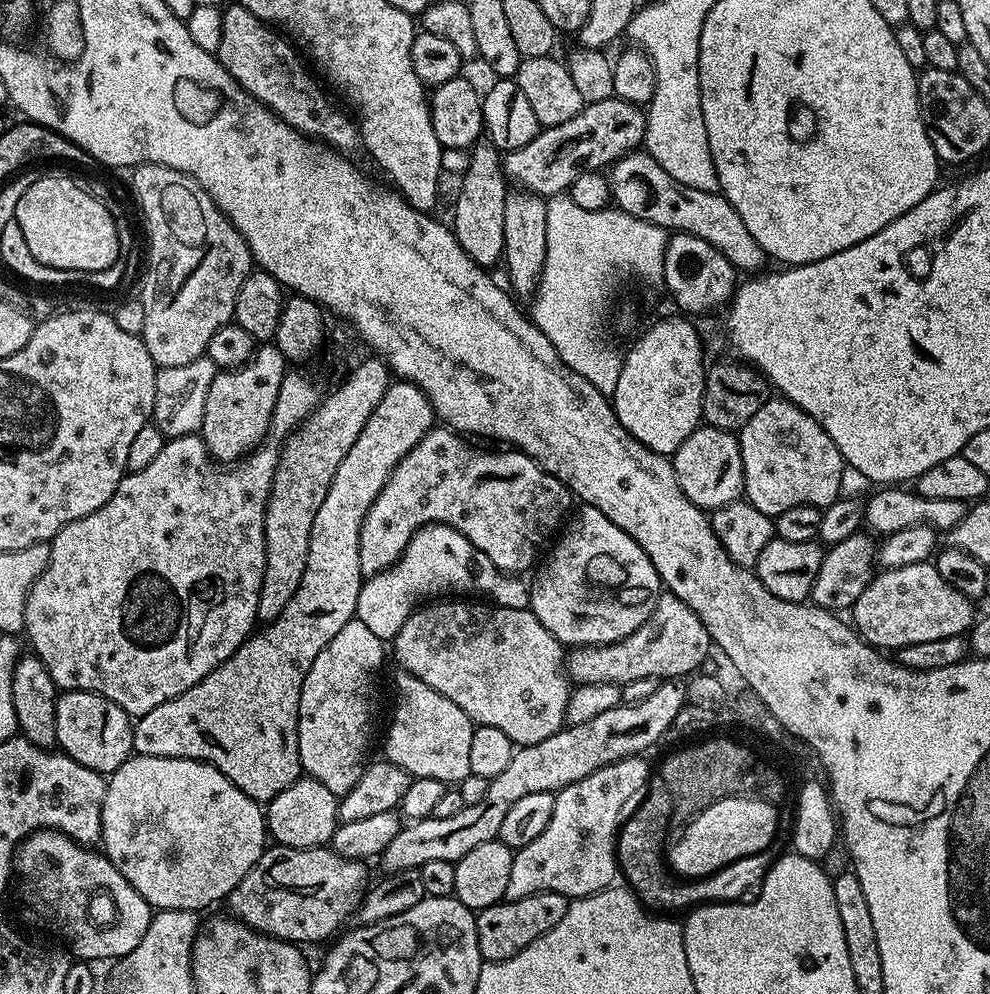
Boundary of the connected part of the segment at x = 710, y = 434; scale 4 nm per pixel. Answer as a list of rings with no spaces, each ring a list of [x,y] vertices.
[[[707,426],[695,428],[670,459],[678,486],[682,486],[686,498],[699,508],[715,510],[741,499],[744,490],[742,450],[739,439],[733,433]]]

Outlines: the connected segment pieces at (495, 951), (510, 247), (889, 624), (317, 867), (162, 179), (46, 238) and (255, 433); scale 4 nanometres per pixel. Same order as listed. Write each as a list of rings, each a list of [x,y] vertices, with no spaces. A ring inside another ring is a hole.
[[[539,892],[530,894],[530,898],[517,900],[501,900],[494,906],[486,906],[475,913],[476,929],[478,930],[478,950],[481,961],[491,962],[514,958],[518,950],[526,950],[530,942],[542,938],[546,930],[558,926],[562,914],[566,914],[569,897],[553,892]]]
[[[509,191],[506,198],[506,215],[502,221],[504,235],[503,267],[508,267],[508,284],[511,295],[516,298],[536,295],[540,275],[546,262],[546,210],[548,201],[537,192]]]
[[[929,562],[887,568],[873,575],[851,607],[850,620],[872,647],[895,650],[918,642],[935,642],[937,638],[964,636],[974,623],[972,608],[973,601],[958,594],[954,586],[947,585],[935,563]]]
[[[268,846],[250,874],[230,893],[226,904],[236,908],[235,915],[255,932],[305,946],[327,936],[335,937],[345,927],[348,915],[363,904],[364,893],[370,887],[364,868],[367,868],[365,861],[342,858],[328,846]]]
[[[138,164],[131,169],[130,176],[132,176],[132,192],[136,195],[141,210],[144,211],[145,222],[148,223],[149,248],[146,266],[151,268],[152,276],[149,276],[146,272],[142,276],[148,282],[148,343],[145,344],[146,350],[150,350],[150,358],[154,358],[157,369],[169,368],[170,366],[186,366],[186,362],[194,362],[194,358],[207,353],[210,338],[214,338],[214,334],[218,330],[222,330],[222,326],[233,323],[236,314],[238,290],[242,290],[242,282],[246,282],[246,278],[254,270],[252,252],[246,246],[242,234],[238,234],[236,227],[226,219],[219,206],[210,198],[210,194],[206,194],[206,190],[192,176],[161,164]]]
[[[68,176],[33,179],[30,190],[18,201],[16,221],[22,226],[22,238],[26,238],[30,254],[34,254],[38,262],[73,270],[98,271],[110,267],[118,258],[118,234],[110,210],[99,195],[91,196]]]
[[[264,342],[252,353],[252,358],[237,368],[226,368],[217,371],[214,382],[210,382],[210,390],[206,398],[206,414],[202,418],[199,435],[204,438],[204,445],[213,460],[217,462],[235,462],[244,459],[259,444],[263,444],[268,427],[274,414],[274,402],[278,400],[278,390],[282,386],[282,378],[286,371],[284,356],[277,350],[275,343]]]

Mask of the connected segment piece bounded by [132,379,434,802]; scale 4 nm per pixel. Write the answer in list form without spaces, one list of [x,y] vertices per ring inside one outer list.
[[[397,379],[389,383],[386,394],[382,394],[382,402],[370,414],[366,427],[354,446],[342,458],[338,471],[334,474],[334,482],[330,482],[330,491],[318,514],[314,518],[314,526],[310,529],[310,554],[306,554],[306,570],[302,573],[302,582],[298,582],[298,590],[286,610],[278,614],[278,618],[267,626],[253,631],[238,650],[226,662],[222,662],[202,682],[190,686],[178,698],[170,698],[170,702],[162,702],[162,706],[154,706],[150,714],[139,717],[132,725],[132,747],[138,756],[165,756],[166,758],[186,758],[187,760],[205,760],[213,764],[238,790],[257,802],[273,800],[286,786],[301,779],[300,755],[298,754],[298,702],[302,682],[306,682],[306,674],[310,674],[310,666],[314,666],[314,658],[322,654],[326,642],[346,626],[346,622],[354,619],[358,606],[358,594],[362,577],[358,562],[358,538],[362,530],[362,522],[374,506],[374,498],[386,486],[394,466],[418,446],[418,442],[434,427],[432,403],[416,384],[408,380]]]

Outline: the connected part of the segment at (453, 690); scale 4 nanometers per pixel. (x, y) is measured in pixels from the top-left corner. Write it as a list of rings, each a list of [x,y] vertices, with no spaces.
[[[448,598],[443,602],[428,602],[423,606],[417,607],[416,611],[410,614],[410,618],[406,618],[406,622],[402,622],[402,630],[398,630],[396,639],[391,641],[390,648],[391,651],[392,648],[396,651],[397,662],[410,675],[414,676],[412,678],[415,681],[430,686],[434,690],[438,690],[438,694],[446,694],[446,698],[450,698],[450,702],[462,706],[465,714],[472,719],[473,725],[484,725],[502,730],[502,733],[506,734],[507,738],[512,740],[516,746],[542,742],[542,738],[550,738],[550,734],[559,732],[566,724],[564,715],[568,709],[570,681],[566,671],[565,645],[561,644],[558,638],[554,638],[554,634],[550,634],[550,630],[546,630],[546,626],[542,626],[542,622],[538,622],[536,615],[528,608],[510,610],[509,608],[497,608],[491,602],[467,604],[468,602],[464,598]]]

